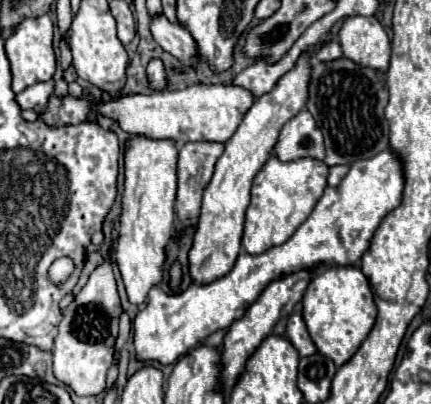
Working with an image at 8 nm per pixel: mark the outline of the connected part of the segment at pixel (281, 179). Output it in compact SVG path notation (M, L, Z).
M268 158L262 170L256 174L252 184L252 202L246 210L246 224L242 246L250 254L260 254L270 246L278 246L294 234L294 230L306 220L306 214L314 208L316 200L326 188L328 166L324 162L314 162L314 158L298 158L298 162L282 162L278 158Z

